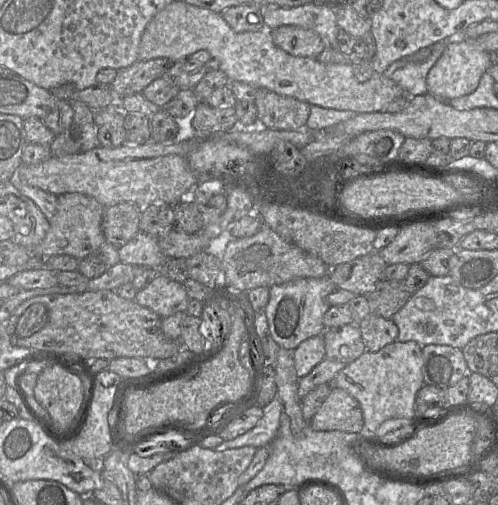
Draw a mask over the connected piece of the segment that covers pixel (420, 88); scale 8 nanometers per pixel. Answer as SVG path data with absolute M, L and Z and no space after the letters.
M439 41L432 45L432 52L422 62L408 62L390 75L396 84L401 86L408 96L415 97L428 93L427 76L431 68L443 54L447 42Z

